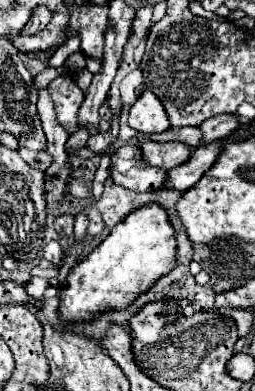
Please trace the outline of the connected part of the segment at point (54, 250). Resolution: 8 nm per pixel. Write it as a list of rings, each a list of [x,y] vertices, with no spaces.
[[[51,240],[51,242],[45,246],[45,252],[43,252],[43,256],[45,256],[47,260],[51,260],[53,264],[59,264],[59,262],[61,262],[61,254],[63,254],[63,250],[61,250],[61,246],[59,246],[57,240]]]

